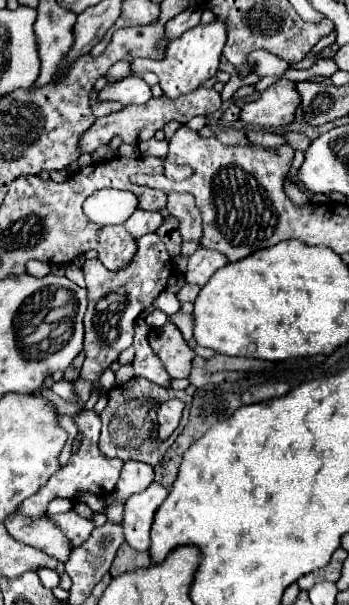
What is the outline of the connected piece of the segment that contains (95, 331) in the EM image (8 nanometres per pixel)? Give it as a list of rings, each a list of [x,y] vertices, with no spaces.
[[[146,234],[138,238],[136,260],[126,270],[110,272],[100,264],[100,260],[86,260],[82,270],[86,276],[88,310],[84,316],[86,360],[80,378],[96,382],[100,374],[118,360],[118,354],[132,346],[136,318],[144,308],[152,306],[162,290],[166,290],[168,278],[172,276],[172,258],[156,234]]]

